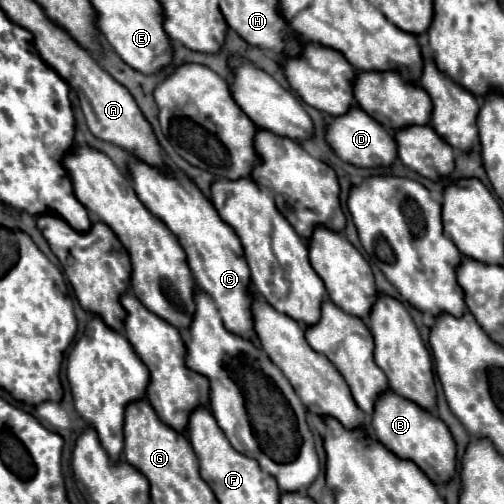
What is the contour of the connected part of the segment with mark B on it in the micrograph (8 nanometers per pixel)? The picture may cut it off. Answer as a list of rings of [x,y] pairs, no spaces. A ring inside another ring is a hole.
[[[386,392],[376,402],[376,410],[372,416],[372,434],[398,458],[412,460],[436,484],[448,484],[456,472],[456,442],[448,426],[436,414],[398,394]]]

